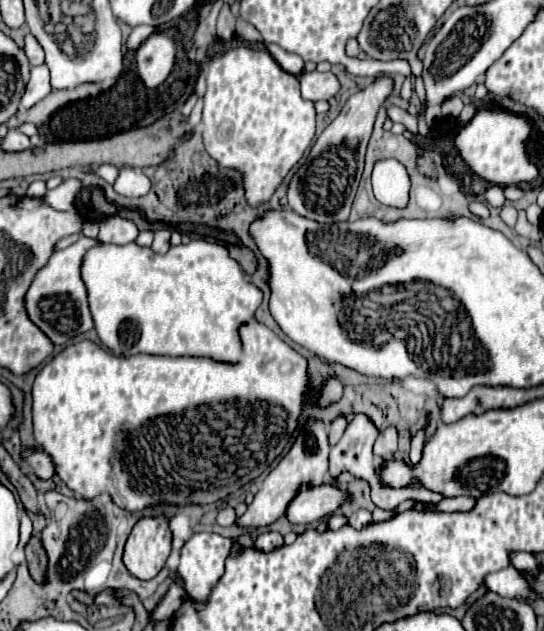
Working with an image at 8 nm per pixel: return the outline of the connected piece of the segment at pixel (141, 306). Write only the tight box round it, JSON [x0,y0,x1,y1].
[81,238,257,363]

